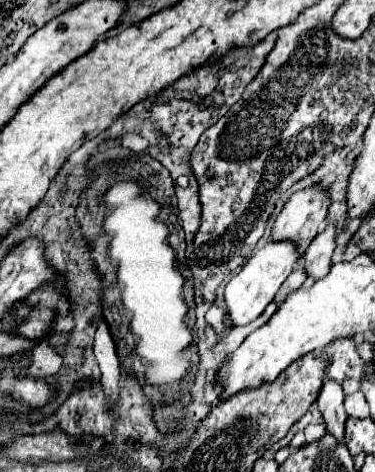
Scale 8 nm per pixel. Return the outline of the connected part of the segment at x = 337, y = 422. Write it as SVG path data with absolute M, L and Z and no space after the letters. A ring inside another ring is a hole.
M326 380L320 396L316 400L318 410L322 412L326 434L334 436L336 442L342 442L344 438L344 424L346 424L346 410L344 410L344 392L340 384L334 384L332 380Z

